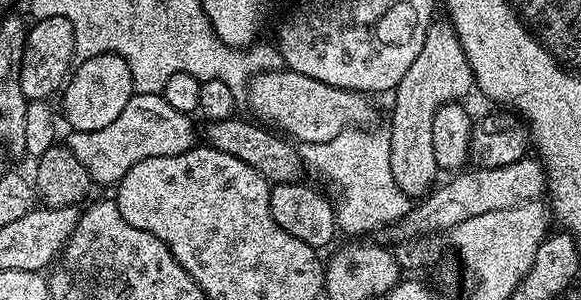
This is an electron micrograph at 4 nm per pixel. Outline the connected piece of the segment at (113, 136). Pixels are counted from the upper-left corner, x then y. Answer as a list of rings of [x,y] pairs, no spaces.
[[[135,93],[120,112],[116,121],[109,122],[104,129],[92,132],[71,130],[68,146],[76,157],[80,157],[80,165],[88,169],[91,180],[95,184],[118,184],[140,161],[148,157],[176,157],[180,153],[188,153],[199,142],[200,131],[194,128],[189,114],[172,109],[161,94],[139,95]]]

